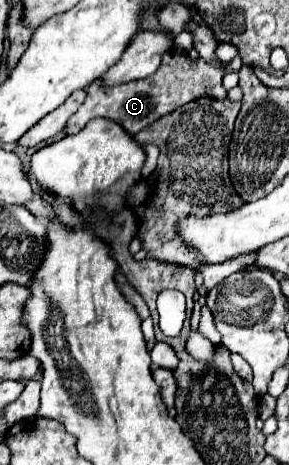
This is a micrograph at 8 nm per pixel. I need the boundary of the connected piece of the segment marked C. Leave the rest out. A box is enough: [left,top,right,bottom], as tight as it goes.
[63,50,241,136]

